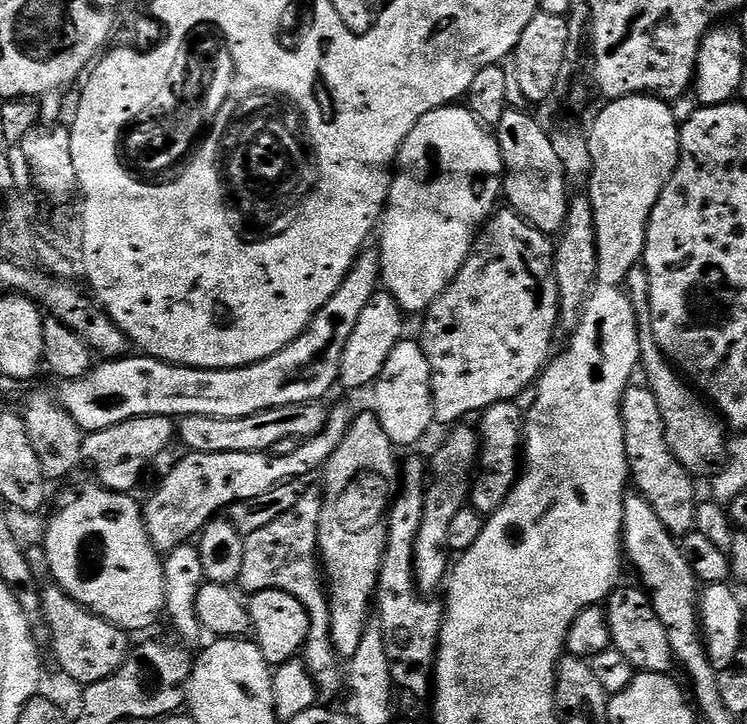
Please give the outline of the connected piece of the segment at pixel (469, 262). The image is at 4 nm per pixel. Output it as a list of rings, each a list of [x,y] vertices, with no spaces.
[[[511,210],[503,211],[497,211],[483,225],[482,231],[476,237],[475,244],[472,245],[472,253],[466,258],[466,262],[460,267],[458,274],[452,279],[447,290],[434,301],[423,317],[423,320],[425,320],[422,343],[426,358],[432,367],[432,415],[437,425],[448,424],[447,426],[452,426],[457,422],[463,421],[460,420],[463,416],[468,416],[471,412],[476,412],[476,414],[483,413],[485,408],[496,404],[500,400],[515,401],[516,396],[522,394],[527,388],[533,387],[539,381],[540,373],[548,367],[550,357],[553,355],[552,339],[555,338],[556,328],[558,332],[558,325],[560,324],[560,295],[558,294],[558,286],[556,285],[556,275],[552,272],[552,262],[554,259],[553,241],[516,212]]]

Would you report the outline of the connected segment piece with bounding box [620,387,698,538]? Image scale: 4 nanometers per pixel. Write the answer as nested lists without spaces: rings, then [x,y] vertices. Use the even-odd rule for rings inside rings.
[[[627,388],[620,400],[622,426],[626,438],[626,454],[630,465],[630,476],[639,495],[645,496],[654,506],[654,514],[666,526],[666,530],[677,538],[683,538],[697,527],[696,510],[698,498],[693,477],[674,458],[664,437],[662,410],[658,410],[658,398],[648,389]]]

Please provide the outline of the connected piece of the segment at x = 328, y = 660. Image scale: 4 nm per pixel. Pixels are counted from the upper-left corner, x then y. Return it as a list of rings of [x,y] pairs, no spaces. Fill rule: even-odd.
[[[319,487],[301,491],[298,503],[291,510],[286,510],[282,518],[270,522],[262,530],[254,530],[254,534],[244,537],[244,549],[242,550],[242,570],[240,571],[239,587],[244,587],[248,594],[261,592],[262,590],[282,590],[286,594],[294,594],[302,606],[306,606],[306,614],[310,618],[310,626],[313,631],[309,632],[302,649],[302,659],[314,678],[317,689],[324,692],[340,692],[346,688],[346,672],[340,668],[336,647],[330,634],[330,606],[328,605],[328,592],[325,581],[322,579],[322,564],[318,559],[320,546],[320,519],[322,518],[322,506],[324,498]]]

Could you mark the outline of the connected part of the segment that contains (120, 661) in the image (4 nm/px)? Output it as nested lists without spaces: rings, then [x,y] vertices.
[[[58,586],[45,587],[41,594],[41,614],[43,622],[48,625],[50,647],[56,654],[56,664],[79,686],[87,686],[94,682],[102,682],[102,678],[110,678],[124,664],[124,659],[130,655],[128,648],[129,633],[114,626],[110,621],[103,620],[80,604],[70,594],[66,594]]]

